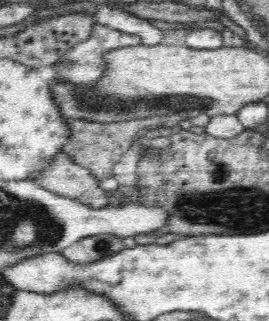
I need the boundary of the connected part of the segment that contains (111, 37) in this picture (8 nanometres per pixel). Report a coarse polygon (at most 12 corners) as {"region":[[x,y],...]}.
{"region":[[96,23],[88,39],[52,65],[55,79],[82,88],[106,73],[108,51],[137,46],[137,35]]}

